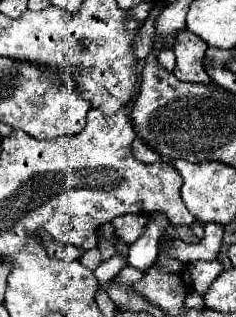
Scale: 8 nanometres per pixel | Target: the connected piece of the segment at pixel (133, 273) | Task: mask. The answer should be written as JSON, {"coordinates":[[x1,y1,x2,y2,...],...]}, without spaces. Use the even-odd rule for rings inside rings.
{"coordinates":[[126,265,114,279,122,279,122,283,134,283,134,281,138,281,138,279,142,279,142,271,138,271,138,269,134,269,134,267,130,267,130,265]]}

